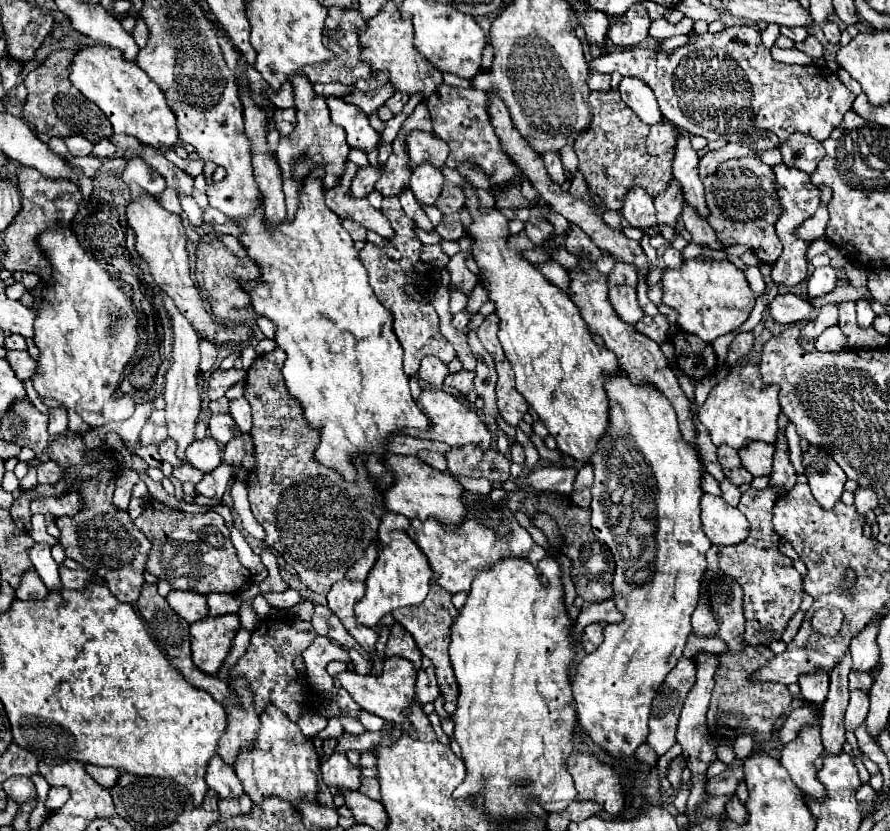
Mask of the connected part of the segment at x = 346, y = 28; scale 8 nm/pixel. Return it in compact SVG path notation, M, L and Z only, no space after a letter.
M331 7L329 13L327 13L327 21L325 21L325 45L337 53L337 61L331 59L327 63L317 63L312 66L305 66L305 75L309 77L311 83L331 83L331 81L337 81L337 83L343 83L343 85L353 85L359 77L363 79L369 79L369 75L355 75L355 69L359 67L361 63L361 51L363 51L363 45L359 43L359 33L365 31L365 21L361 19L361 13L359 11L341 11L337 7Z

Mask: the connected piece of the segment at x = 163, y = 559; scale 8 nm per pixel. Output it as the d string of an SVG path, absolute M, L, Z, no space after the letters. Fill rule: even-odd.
M149 501L143 513L133 519L137 529L151 541L147 571L171 583L171 589L193 593L239 593L251 583L251 571L237 561L235 547L223 517L215 511L185 513L171 509L159 501Z

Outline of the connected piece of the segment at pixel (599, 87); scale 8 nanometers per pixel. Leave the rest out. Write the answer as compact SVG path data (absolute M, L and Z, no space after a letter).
M591 73L589 76L589 89L591 91L609 91L611 89L611 75Z

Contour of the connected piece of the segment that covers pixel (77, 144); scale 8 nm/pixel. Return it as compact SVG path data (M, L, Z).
M73 135L73 137L67 137L67 139L63 139L63 141L65 141L65 145L67 145L67 149L69 149L71 155L75 155L75 157L79 157L79 155L91 155L93 143L87 141L85 137Z

